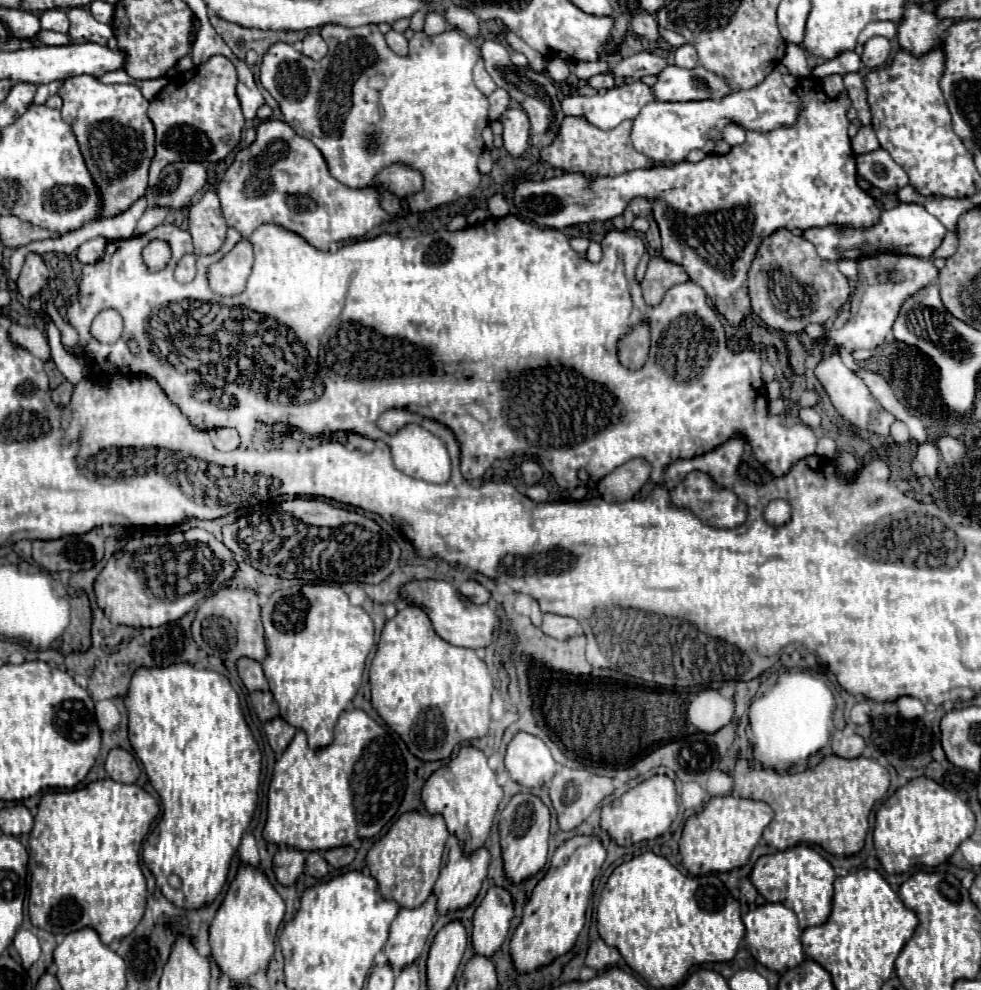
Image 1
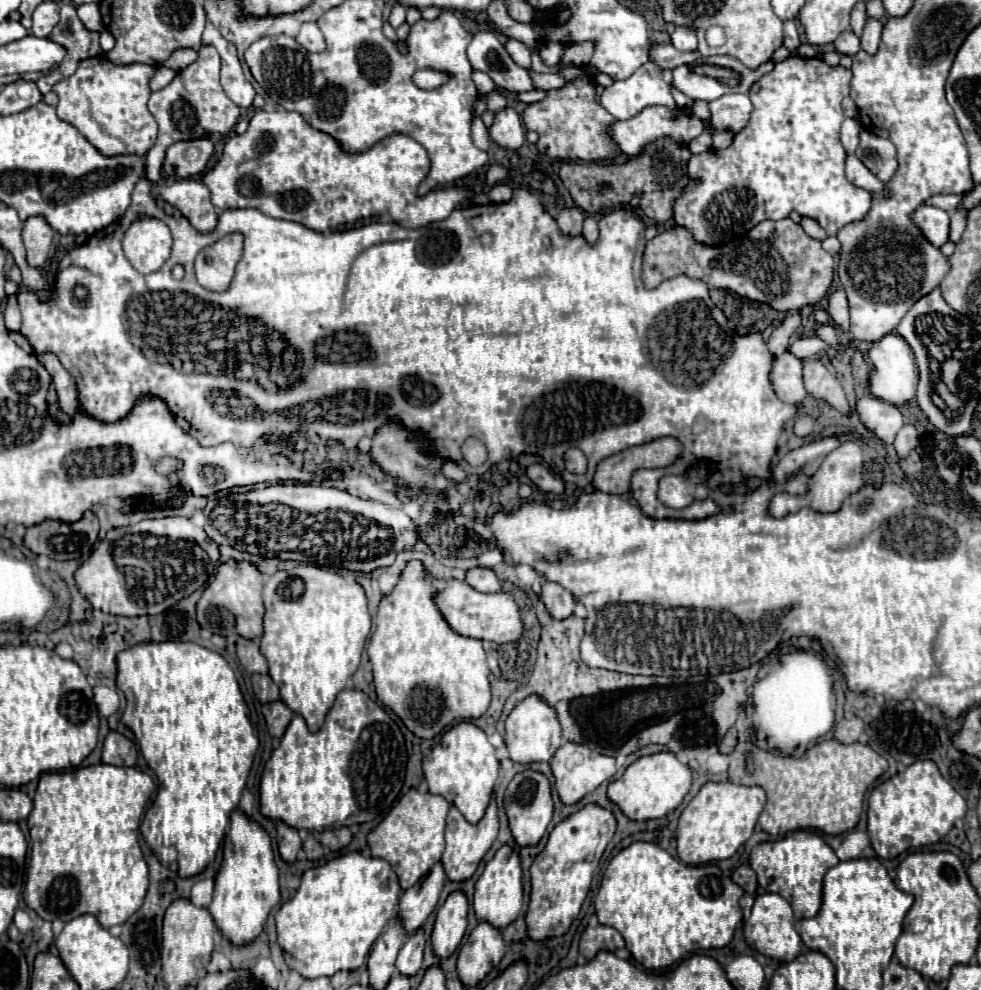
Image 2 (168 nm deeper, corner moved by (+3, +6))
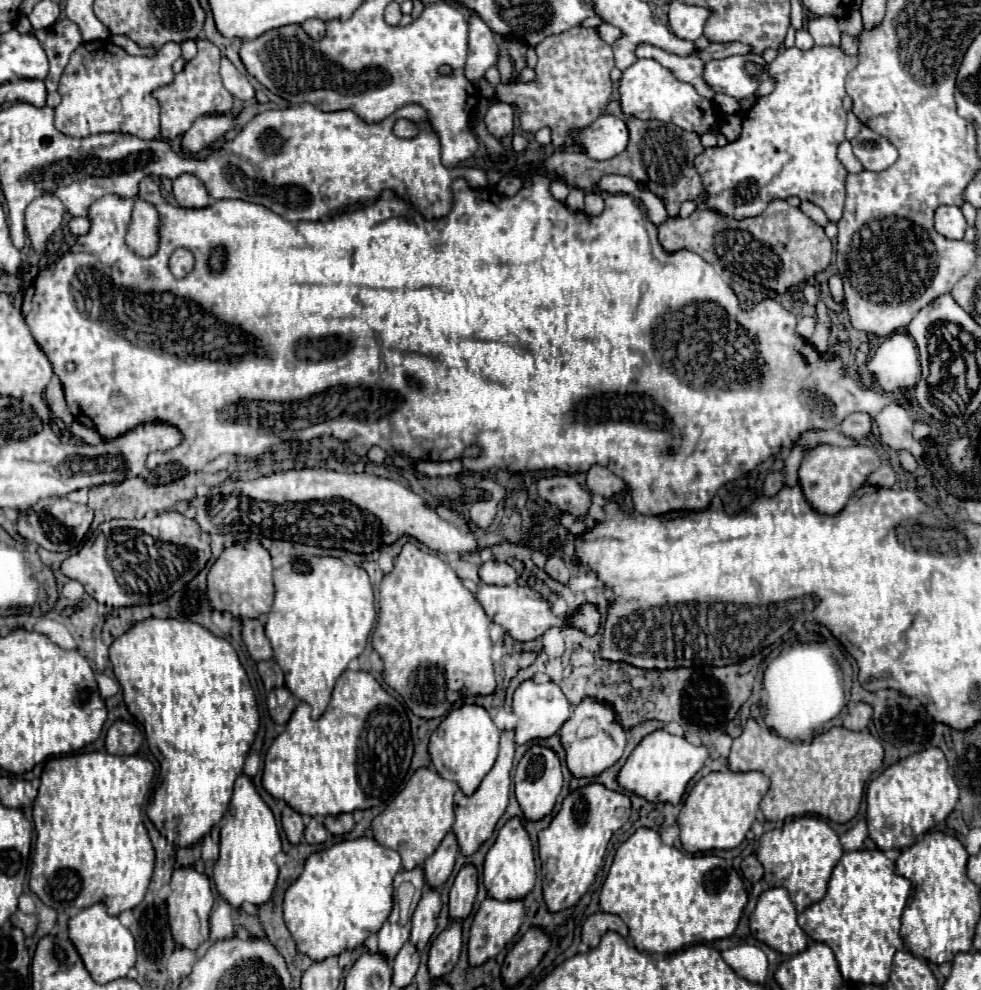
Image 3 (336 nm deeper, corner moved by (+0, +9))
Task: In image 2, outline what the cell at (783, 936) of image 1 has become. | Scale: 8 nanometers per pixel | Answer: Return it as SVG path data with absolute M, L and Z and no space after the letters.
M764 893L756 897L752 913L744 923L744 937L752 949L778 961L792 961L802 951L802 939L796 933L796 919L794 919L792 907L786 899L782 899L776 893Z

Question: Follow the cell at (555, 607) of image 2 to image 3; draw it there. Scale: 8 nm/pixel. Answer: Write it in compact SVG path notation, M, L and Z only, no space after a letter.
M549 556L547 558L547 564L545 564L545 572L551 576L551 578L555 578L555 580L559 580L559 582L569 582L569 570L567 570L567 566L565 566L565 562L559 558L559 556Z

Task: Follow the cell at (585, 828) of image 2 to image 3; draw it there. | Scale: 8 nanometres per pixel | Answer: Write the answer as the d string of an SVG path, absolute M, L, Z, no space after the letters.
M587 784L571 790L551 824L539 832L539 858L543 862L543 896L549 910L557 912L575 906L593 884L601 866L605 848L615 830L619 830L631 814L631 800L623 792L605 788L603 784Z

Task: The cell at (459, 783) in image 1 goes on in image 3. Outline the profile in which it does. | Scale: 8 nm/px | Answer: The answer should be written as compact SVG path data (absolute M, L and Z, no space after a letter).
M463 704L453 708L429 740L429 754L433 768L447 780L455 780L465 794L473 794L485 774L493 768L499 750L499 728L493 724L489 712L477 704Z

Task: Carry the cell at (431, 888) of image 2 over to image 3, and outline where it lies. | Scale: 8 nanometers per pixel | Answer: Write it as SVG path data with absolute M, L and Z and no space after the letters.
M451 830L443 838L439 848L433 852L433 856L429 856L429 860L425 860L425 864L423 864L425 878L427 878L431 888L439 888L451 876L457 852L459 852L457 838L455 838L455 832Z

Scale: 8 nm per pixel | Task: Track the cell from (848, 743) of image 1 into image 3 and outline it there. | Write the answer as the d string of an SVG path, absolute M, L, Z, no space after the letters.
M857 702L849 708L847 716L843 718L843 726L849 728L849 730L863 730L863 728L867 728L871 714L873 714L873 708L869 704Z

